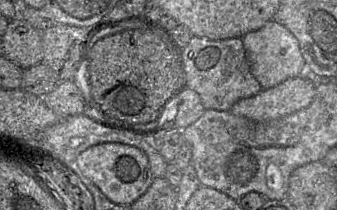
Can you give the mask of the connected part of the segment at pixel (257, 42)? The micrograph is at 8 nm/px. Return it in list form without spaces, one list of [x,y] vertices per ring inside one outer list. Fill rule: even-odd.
[[[275,19],[267,22],[260,29],[245,34],[242,38],[252,73],[263,90],[306,72],[306,62],[299,41],[285,26]]]

